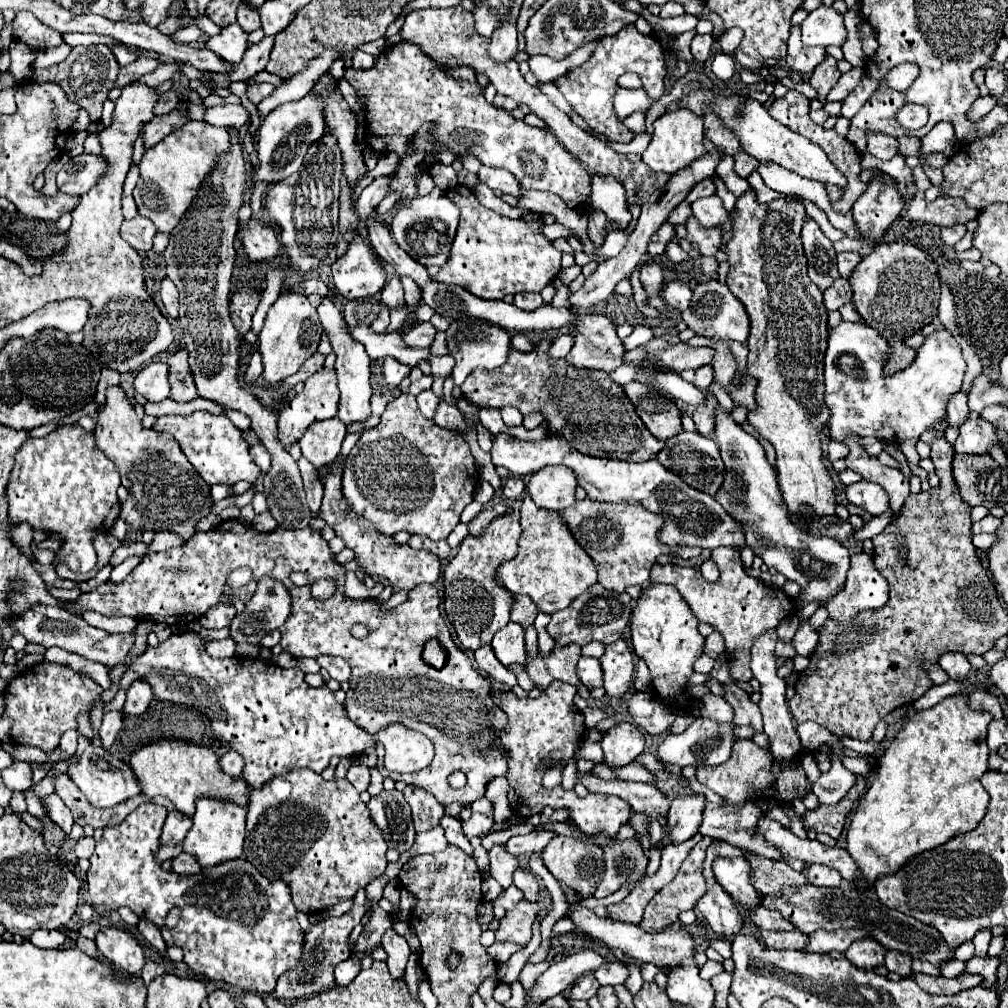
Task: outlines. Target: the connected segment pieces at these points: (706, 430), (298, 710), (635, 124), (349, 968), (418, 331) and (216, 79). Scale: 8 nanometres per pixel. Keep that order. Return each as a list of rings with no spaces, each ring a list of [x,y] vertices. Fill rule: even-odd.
[[[705,388],[703,390],[705,394],[705,404],[697,406],[695,412],[693,412],[693,422],[697,426],[697,432],[701,436],[711,436],[713,428],[715,428],[715,408],[717,408],[717,398],[713,396],[711,388]]]
[[[183,632],[177,636],[171,636],[163,640],[157,648],[147,648],[143,656],[131,664],[131,670],[135,670],[143,680],[147,680],[153,686],[153,696],[157,700],[167,700],[175,704],[193,706],[199,712],[203,712],[209,720],[213,730],[227,740],[227,744],[243,756],[245,770],[243,780],[251,784],[253,788],[261,788],[275,776],[283,776],[285,772],[291,772],[295,768],[309,768],[317,774],[321,774],[327,766],[331,756],[357,756],[363,750],[375,746],[377,742],[383,742],[387,752],[387,762],[394,762],[387,770],[401,774],[411,774],[417,770],[423,770],[433,760],[433,744],[419,732],[403,728],[403,724],[391,724],[383,732],[375,736],[367,736],[361,728],[355,728],[351,720],[347,718],[347,712],[337,700],[333,698],[333,692],[327,686],[311,688],[303,680],[305,674],[299,668],[279,668],[269,660],[251,660],[251,658],[223,658],[223,660],[207,660],[205,644],[199,640],[193,632]]]
[[[633,112],[623,122],[627,124],[627,128],[631,128],[631,132],[639,134],[639,132],[645,130],[645,118],[647,118],[647,112]]]
[[[353,954],[349,960],[337,964],[337,968],[335,968],[335,982],[349,984],[359,972],[361,972],[361,958],[357,954]]]
[[[419,322],[415,328],[411,328],[411,332],[403,332],[403,338],[407,344],[411,344],[411,348],[431,348],[435,336],[437,330],[431,322]]]
[[[265,36],[259,44],[249,47],[241,64],[237,64],[237,68],[228,74],[222,75],[217,73],[213,76],[213,82],[217,87],[228,88],[231,82],[245,82],[247,78],[253,78],[255,74],[265,70],[269,62],[269,52],[274,45],[274,37]]]

